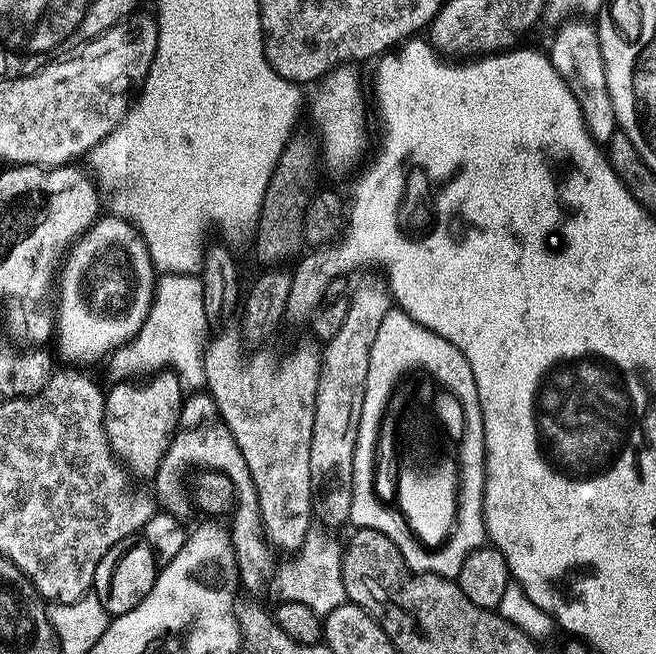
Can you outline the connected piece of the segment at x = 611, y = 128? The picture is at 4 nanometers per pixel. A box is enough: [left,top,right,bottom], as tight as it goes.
[550,22,618,145]

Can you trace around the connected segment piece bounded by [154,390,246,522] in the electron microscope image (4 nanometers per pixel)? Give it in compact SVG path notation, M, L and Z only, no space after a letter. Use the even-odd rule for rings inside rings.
M200 390L192 396L183 401L180 410L180 422L176 425L176 433L170 442L170 446L166 450L166 458L162 458L162 466L157 470L154 483L156 483L156 496L154 500L163 511L166 511L172 517L184 522L191 512L194 512L194 504L190 499L189 489L184 486L184 471L187 468L194 468L193 470L208 469L210 471L224 472L226 475L243 475L244 465L246 465L246 458L242 458L242 450L238 450L238 442L230 434L230 430L225 426L224 420L216 411L216 403L214 398L207 391Z

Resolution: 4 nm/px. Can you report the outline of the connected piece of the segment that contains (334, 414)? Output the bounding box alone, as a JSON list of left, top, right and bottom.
[310,275,394,524]

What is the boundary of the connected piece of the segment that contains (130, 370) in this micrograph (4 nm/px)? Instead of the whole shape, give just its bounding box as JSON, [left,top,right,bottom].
[107,274,210,389]

